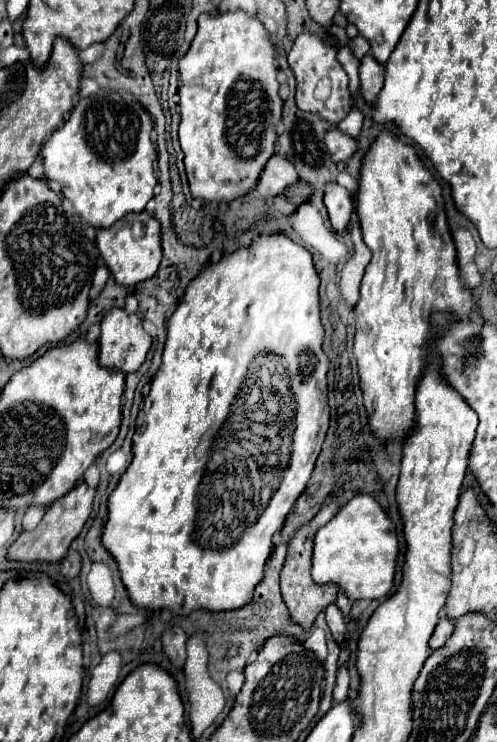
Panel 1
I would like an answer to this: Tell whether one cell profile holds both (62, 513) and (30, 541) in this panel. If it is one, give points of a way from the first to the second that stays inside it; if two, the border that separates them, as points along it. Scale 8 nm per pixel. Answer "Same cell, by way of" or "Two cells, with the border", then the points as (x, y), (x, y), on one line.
Same cell, by way of (44, 525)

